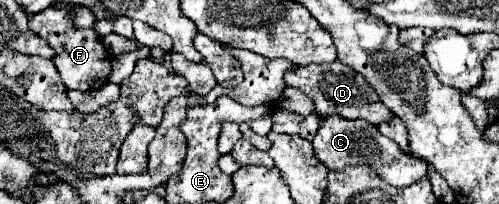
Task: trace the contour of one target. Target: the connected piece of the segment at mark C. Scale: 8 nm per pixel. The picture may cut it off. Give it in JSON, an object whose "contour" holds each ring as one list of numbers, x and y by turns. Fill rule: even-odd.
{"contour":[[326,116,320,120,320,128,312,142,316,158,330,170,344,170,346,166,368,164,378,170,380,178,396,188,404,188,426,174,426,162,404,154,396,142,388,140,378,132,376,126,366,120,340,120,340,116]]}

